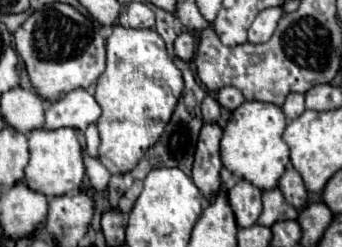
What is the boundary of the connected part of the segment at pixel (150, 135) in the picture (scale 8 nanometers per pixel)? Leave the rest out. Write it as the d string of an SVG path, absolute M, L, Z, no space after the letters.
M114 25L112 35L106 39L106 69L98 79L96 101L102 107L102 115L96 121L100 131L100 149L98 159L112 175L130 173L144 153L158 143L162 129L166 129L166 121L170 121L170 113L174 113L174 105L182 95L182 71L168 57L166 45L162 37L154 29L124 29Z

